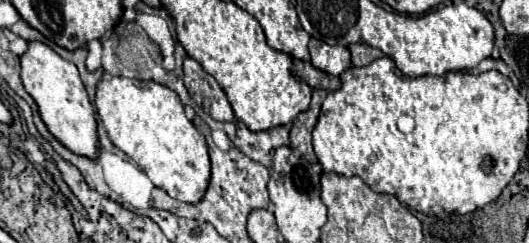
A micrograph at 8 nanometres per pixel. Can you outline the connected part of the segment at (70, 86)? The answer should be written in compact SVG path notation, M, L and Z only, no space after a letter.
M28 42L28 50L24 56L20 56L22 62L22 84L26 92L34 98L38 104L40 118L48 126L48 130L56 136L56 140L68 148L70 152L96 160L100 142L98 142L98 124L96 124L96 112L88 100L86 88L80 82L78 68L60 58L50 46L42 42Z

